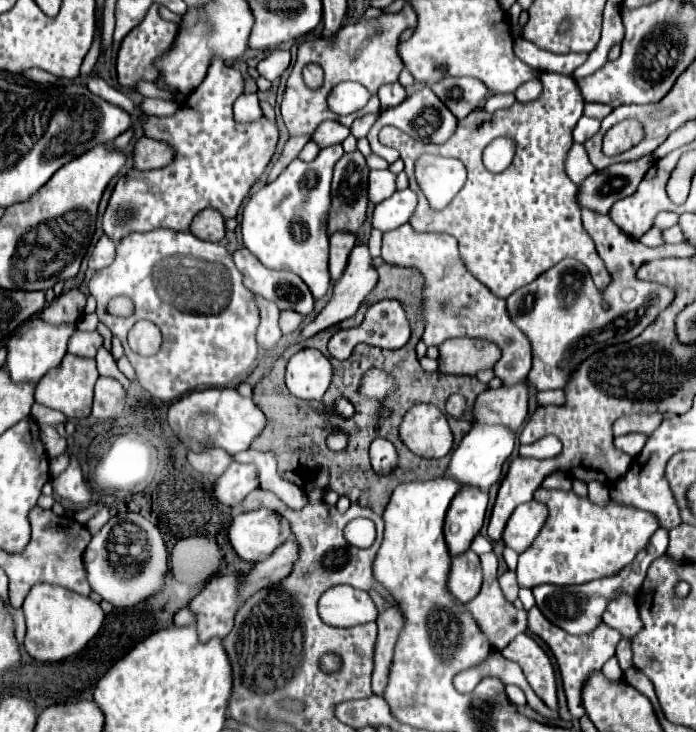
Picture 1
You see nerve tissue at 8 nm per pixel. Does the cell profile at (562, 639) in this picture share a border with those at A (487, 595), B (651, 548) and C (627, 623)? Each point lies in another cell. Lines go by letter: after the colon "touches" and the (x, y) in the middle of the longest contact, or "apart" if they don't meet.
A: touches (526, 621)
B: touches (561, 627)
C: touches (613, 629)

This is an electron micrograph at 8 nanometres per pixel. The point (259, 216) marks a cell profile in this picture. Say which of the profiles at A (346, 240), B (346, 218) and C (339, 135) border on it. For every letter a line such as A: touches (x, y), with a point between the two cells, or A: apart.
A: touches (328, 260)
B: touches (330, 193)
C: touches (330, 145)

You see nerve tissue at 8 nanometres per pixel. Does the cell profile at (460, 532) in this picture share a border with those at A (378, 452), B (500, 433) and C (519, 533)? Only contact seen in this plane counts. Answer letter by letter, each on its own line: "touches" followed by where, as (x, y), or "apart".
A: apart
B: touches (474, 488)
C: apart

